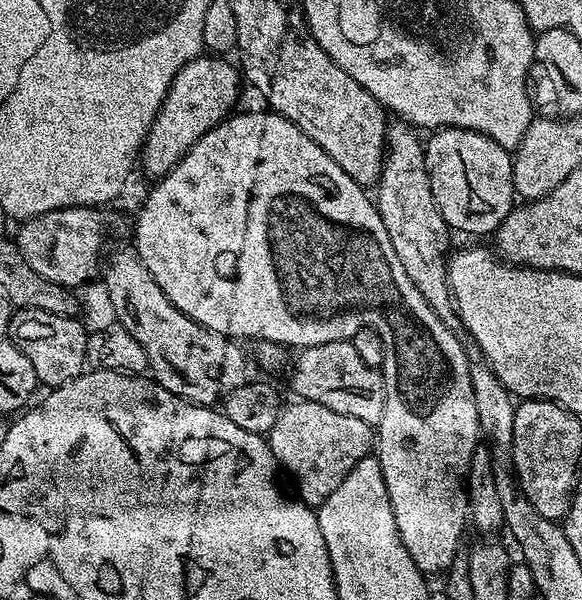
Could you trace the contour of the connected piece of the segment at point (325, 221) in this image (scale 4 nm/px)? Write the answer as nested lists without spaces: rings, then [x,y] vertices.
[[[236,112],[220,121],[164,177],[158,178],[152,184],[155,186],[148,191],[147,198],[139,209],[139,218],[135,221],[135,254],[153,277],[153,283],[161,287],[161,291],[167,296],[169,303],[177,307],[177,311],[222,337],[244,337],[248,343],[272,341],[284,347],[299,345],[300,350],[321,343],[351,341],[362,329],[372,329],[381,337],[381,343],[386,349],[381,368],[385,387],[385,415],[381,415],[381,423],[377,426],[377,456],[381,463],[381,475],[385,475],[385,491],[389,491],[393,519],[397,519],[397,531],[413,563],[424,575],[446,574],[453,563],[455,553],[461,549],[459,540],[463,537],[463,528],[469,525],[465,478],[467,468],[471,466],[473,451],[481,441],[477,402],[473,399],[471,382],[472,364],[467,359],[464,342],[461,343],[455,338],[456,330],[445,327],[433,307],[429,307],[425,295],[421,295],[421,291],[413,287],[413,279],[405,275],[405,267],[401,267],[401,259],[397,259],[397,251],[393,251],[393,243],[389,243],[389,231],[385,231],[385,223],[381,223],[379,206],[373,200],[372,194],[370,197],[367,194],[370,192],[364,186],[358,185],[352,177],[345,175],[345,171],[341,171],[341,167],[337,167],[337,163],[333,163],[328,153],[317,143],[313,143],[313,139],[309,139],[309,135],[301,131],[301,127],[297,127],[277,112],[266,112]]]

